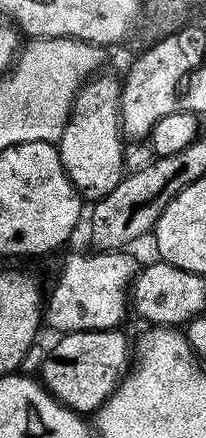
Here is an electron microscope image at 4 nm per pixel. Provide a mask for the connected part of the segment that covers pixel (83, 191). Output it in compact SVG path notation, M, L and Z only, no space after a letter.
M95 73L82 84L78 95L70 106L70 116L64 125L64 133L56 140L58 156L64 165L64 173L68 173L68 181L77 189L86 201L97 201L108 197L116 185L120 185L123 175L127 174L126 151L122 148L124 136L121 123L121 93L123 80L117 75Z

